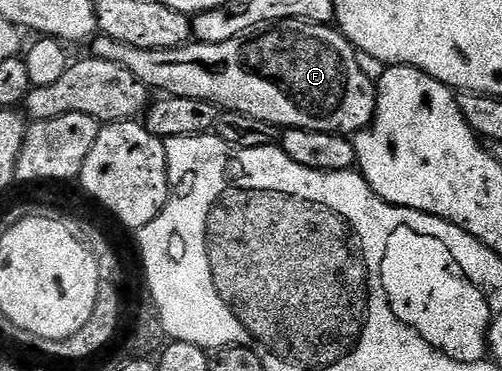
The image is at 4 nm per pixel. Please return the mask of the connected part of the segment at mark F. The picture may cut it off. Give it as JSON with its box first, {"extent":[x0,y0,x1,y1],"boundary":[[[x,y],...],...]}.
{"extent":[94,19,376,135],"boundary":[[[286,19],[259,31],[249,31],[242,37],[226,39],[226,43],[196,41],[169,49],[139,49],[103,35],[97,36],[94,44],[95,56],[134,71],[134,75],[138,75],[149,90],[170,97],[206,99],[220,106],[221,110],[242,111],[242,115],[254,115],[254,119],[262,119],[271,125],[356,135],[372,124],[376,113],[375,84],[362,71],[362,67],[358,67],[356,46],[332,25]]]}

